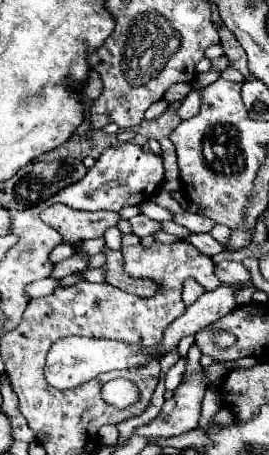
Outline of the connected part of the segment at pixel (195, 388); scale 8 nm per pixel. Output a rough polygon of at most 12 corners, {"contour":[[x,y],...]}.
{"contour":[[204,369],[186,377],[162,413],[136,435],[172,437],[196,429]]}

